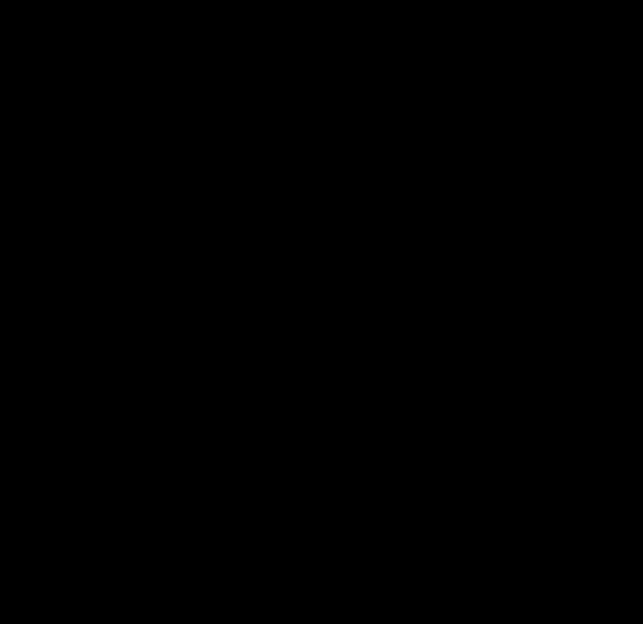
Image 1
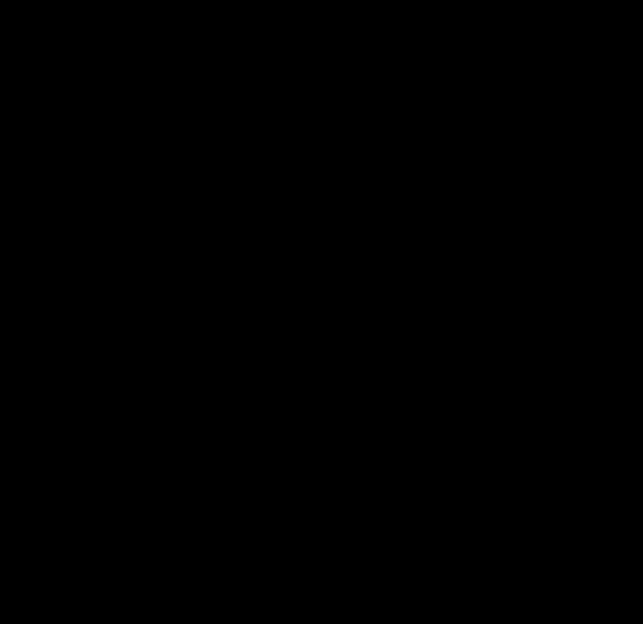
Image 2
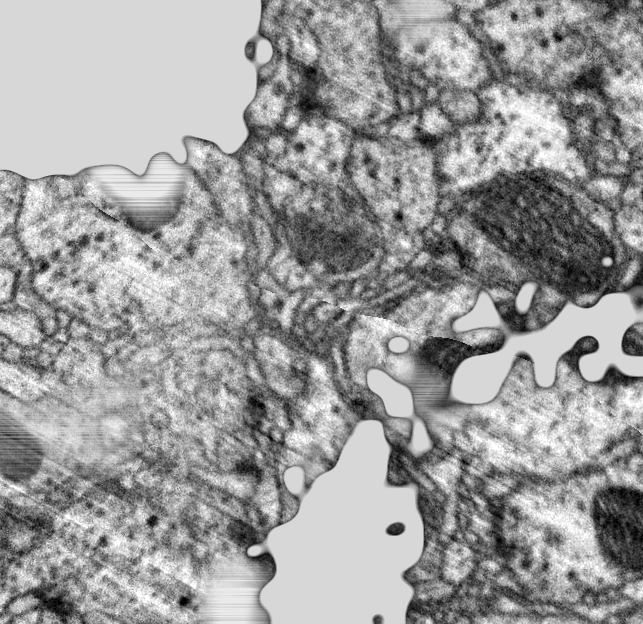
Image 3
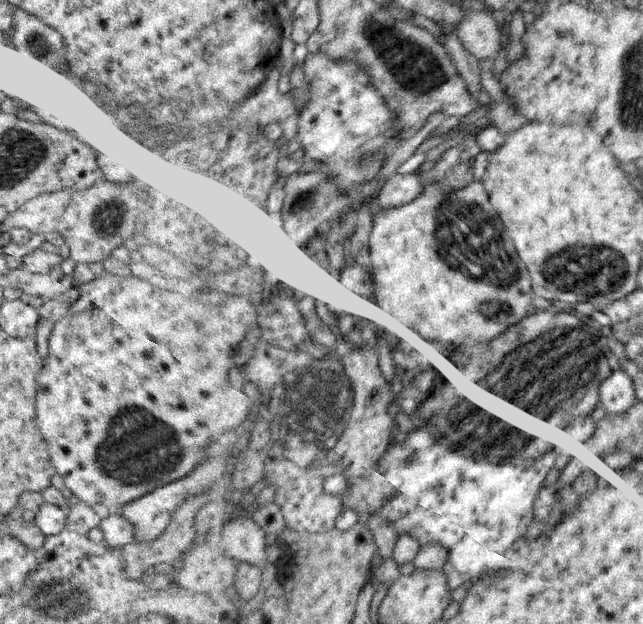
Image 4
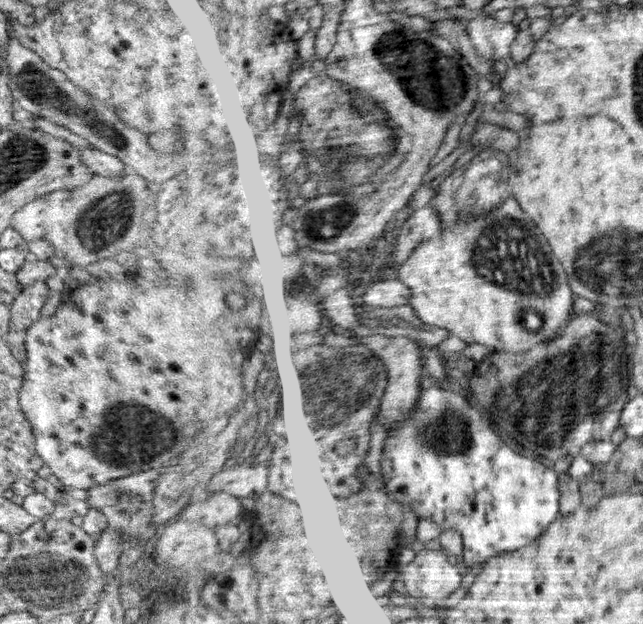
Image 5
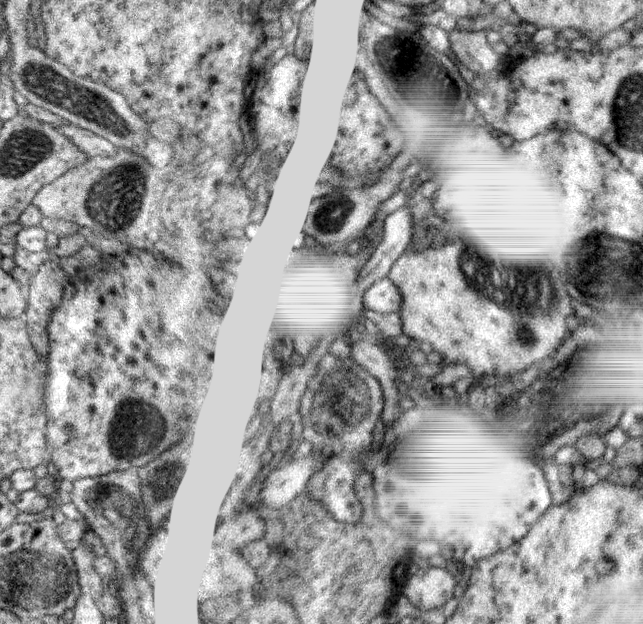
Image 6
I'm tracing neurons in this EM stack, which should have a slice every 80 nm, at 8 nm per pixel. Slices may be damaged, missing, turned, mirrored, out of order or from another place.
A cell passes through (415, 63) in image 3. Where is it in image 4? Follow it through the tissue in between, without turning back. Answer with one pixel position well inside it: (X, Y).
(413, 601)

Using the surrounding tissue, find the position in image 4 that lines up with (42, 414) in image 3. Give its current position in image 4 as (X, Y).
(49, 186)

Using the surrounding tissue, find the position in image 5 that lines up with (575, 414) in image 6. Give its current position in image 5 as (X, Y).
(577, 407)

